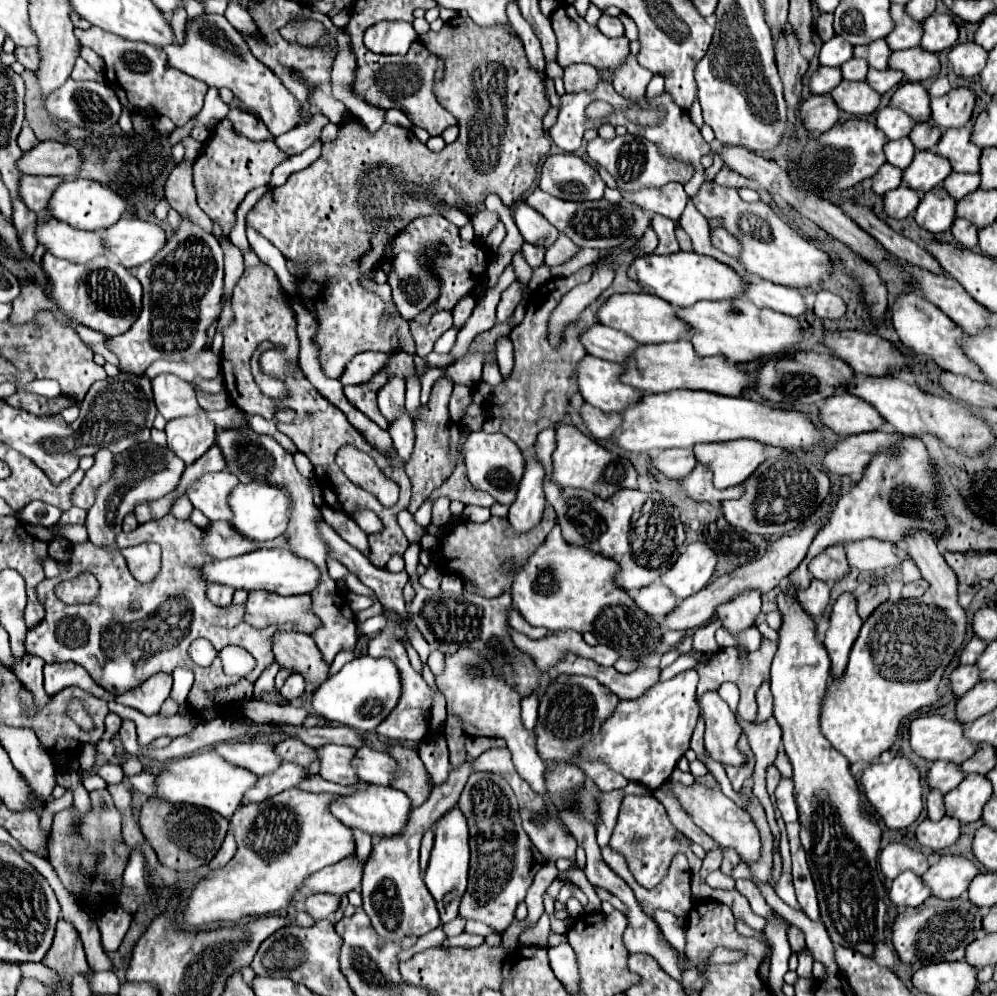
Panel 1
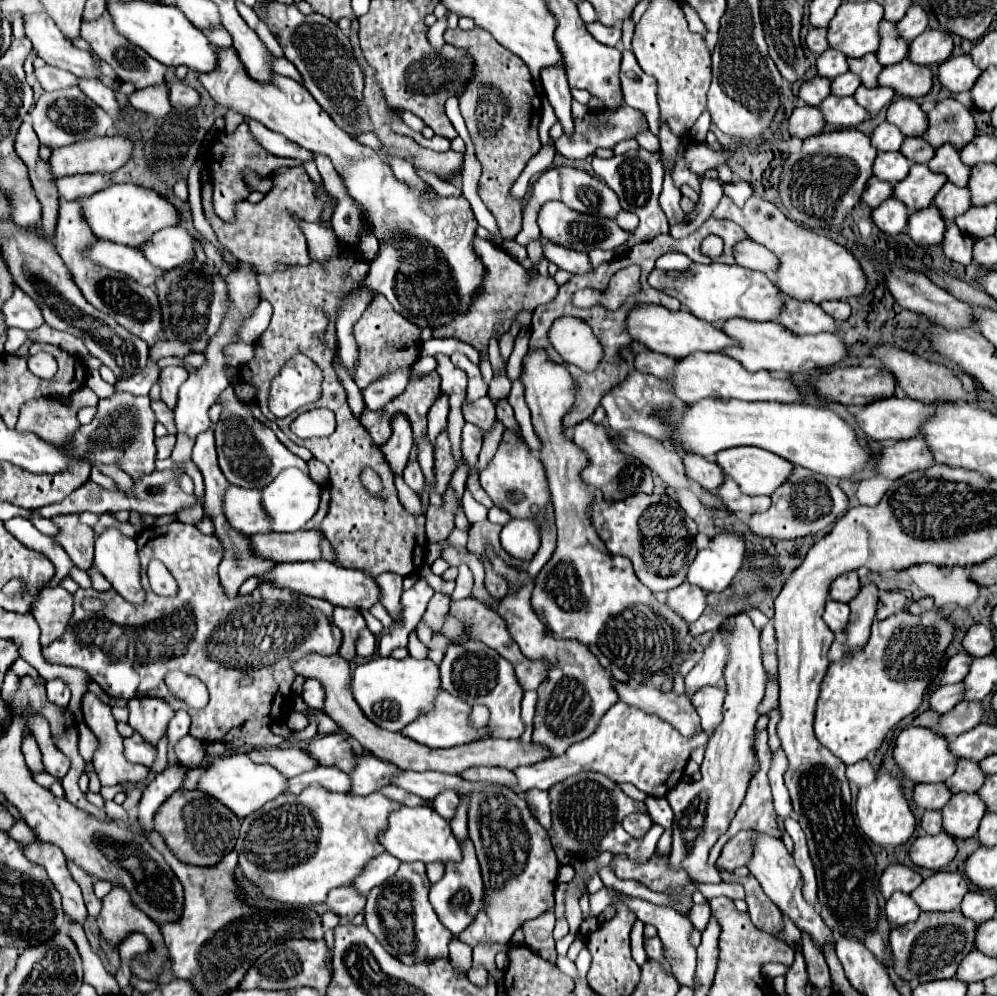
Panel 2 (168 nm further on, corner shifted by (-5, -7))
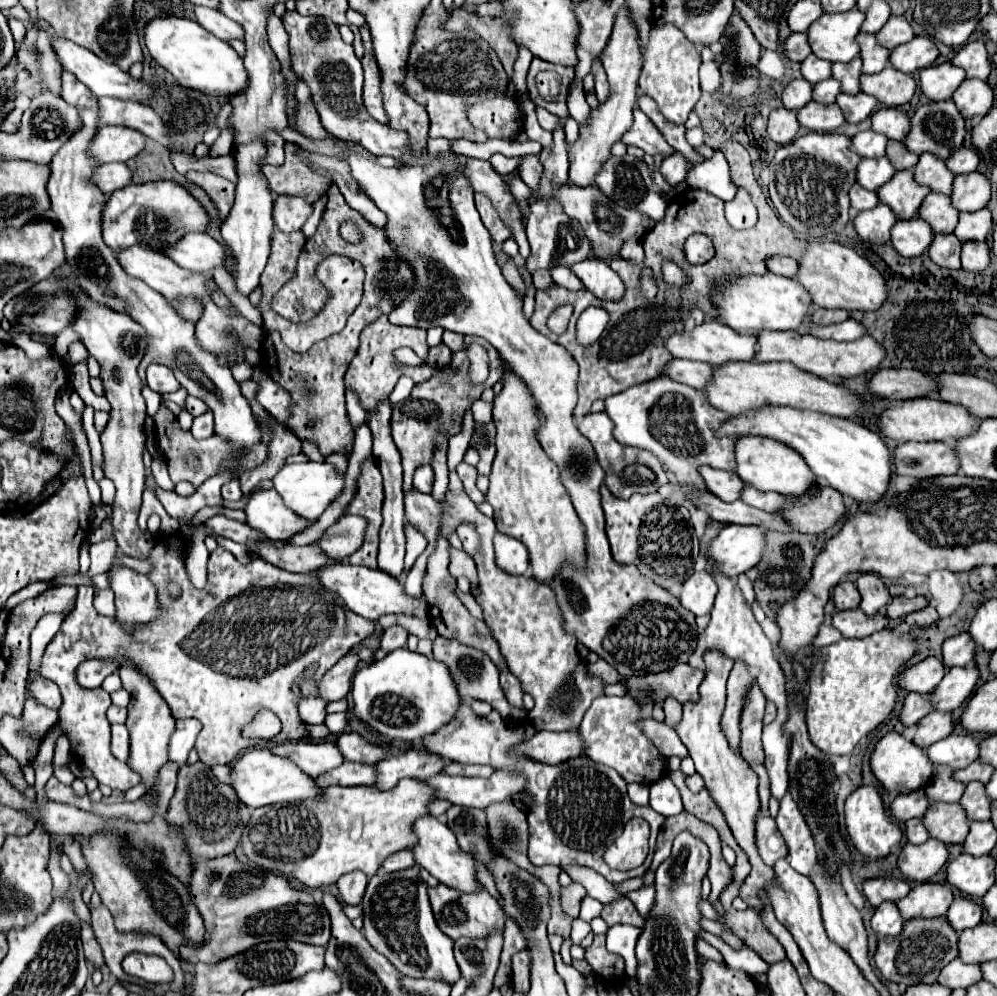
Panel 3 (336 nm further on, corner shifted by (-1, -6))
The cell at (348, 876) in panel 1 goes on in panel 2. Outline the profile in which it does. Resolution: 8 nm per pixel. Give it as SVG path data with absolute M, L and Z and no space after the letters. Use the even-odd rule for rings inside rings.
M381 853L375 859L371 859L367 863L367 867L363 867L363 871L351 881L351 885L355 887L355 891L361 891L363 895L367 895L373 887L381 885L387 877L391 877L397 867L399 867L399 859L389 855L389 853Z

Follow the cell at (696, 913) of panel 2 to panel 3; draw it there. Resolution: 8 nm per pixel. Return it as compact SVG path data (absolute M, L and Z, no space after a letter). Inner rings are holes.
M701 932L700 937L723 954L725 964L727 964L729 968L745 970L749 976L765 974L765 972L767 972L767 968L769 968L769 964L767 964L765 960L761 960L761 956L759 956L757 952L753 952L751 948L747 948L747 946L743 946L743 948L737 952L737 950L733 950L731 946L727 946L723 940L719 940L717 936L709 932Z

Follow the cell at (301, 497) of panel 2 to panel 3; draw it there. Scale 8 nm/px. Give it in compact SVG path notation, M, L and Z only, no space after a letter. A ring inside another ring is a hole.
M305 462L305 464L285 464L273 478L273 488L285 500L293 512L307 520L317 520L325 508L343 492L345 474L339 474L337 468L329 462Z

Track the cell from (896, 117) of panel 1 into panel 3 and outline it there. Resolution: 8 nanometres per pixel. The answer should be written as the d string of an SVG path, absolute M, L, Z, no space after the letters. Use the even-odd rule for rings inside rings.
M873 130L859 132L851 138L851 150L861 158L881 158L885 154L887 138Z

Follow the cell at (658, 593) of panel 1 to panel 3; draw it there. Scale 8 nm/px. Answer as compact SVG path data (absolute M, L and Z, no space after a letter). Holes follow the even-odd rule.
M699 570L683 584L683 592L681 592L679 600L687 610L691 610L695 616L699 616L699 614L711 612L715 594L717 594L717 584L715 584L711 572Z

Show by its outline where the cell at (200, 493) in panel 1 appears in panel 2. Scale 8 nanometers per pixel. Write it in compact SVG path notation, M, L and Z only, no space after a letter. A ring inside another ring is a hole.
M229 485L223 495L223 513L233 529L251 533L269 533L269 521L261 507L261 491Z

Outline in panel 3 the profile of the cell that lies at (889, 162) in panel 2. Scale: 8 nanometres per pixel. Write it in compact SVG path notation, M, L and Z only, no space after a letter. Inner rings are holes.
M865 158L857 164L857 182L867 190L877 190L895 174L891 162L883 158Z

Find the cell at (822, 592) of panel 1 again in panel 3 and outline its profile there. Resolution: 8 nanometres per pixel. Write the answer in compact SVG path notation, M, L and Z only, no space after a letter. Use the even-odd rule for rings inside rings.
M857 608L857 610L837 612L833 616L833 626L845 638L865 638L885 630L889 626L889 618L883 612L877 612L875 616L867 616L861 612L861 608Z

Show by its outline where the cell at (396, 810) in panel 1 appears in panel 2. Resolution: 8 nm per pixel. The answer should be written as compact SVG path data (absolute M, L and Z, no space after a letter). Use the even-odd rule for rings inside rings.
M401 805L399 809L389 813L389 825L385 831L379 835L379 843L385 847L387 853L395 855L399 861L421 861L421 863L431 863L431 861L459 861L461 859L461 849L457 839L451 833L449 821L443 819L435 809L431 807L407 807Z

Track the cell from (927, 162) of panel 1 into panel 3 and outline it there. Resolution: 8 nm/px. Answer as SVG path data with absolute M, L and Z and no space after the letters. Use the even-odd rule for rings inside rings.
M903 170L903 172L895 172L893 178L877 190L877 194L879 194L879 202L889 206L895 218L909 220L917 216L923 198L929 194L929 188L919 186L913 180L913 172Z

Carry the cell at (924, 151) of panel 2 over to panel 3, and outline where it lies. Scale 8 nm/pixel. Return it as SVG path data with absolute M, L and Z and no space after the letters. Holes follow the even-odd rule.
M889 142L887 144L887 158L889 158L891 166L895 166L895 170L911 170L919 160L917 154L911 154L905 150L903 142Z

